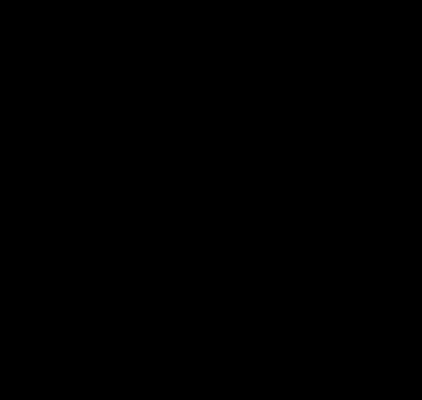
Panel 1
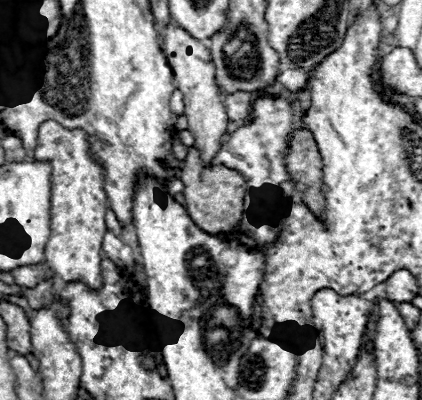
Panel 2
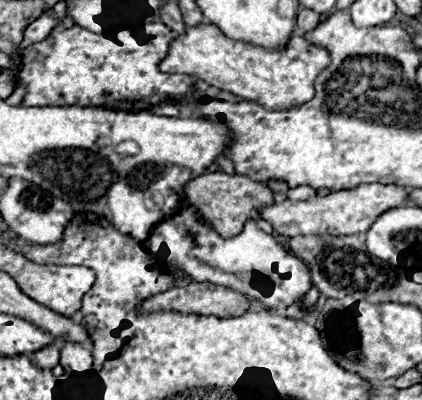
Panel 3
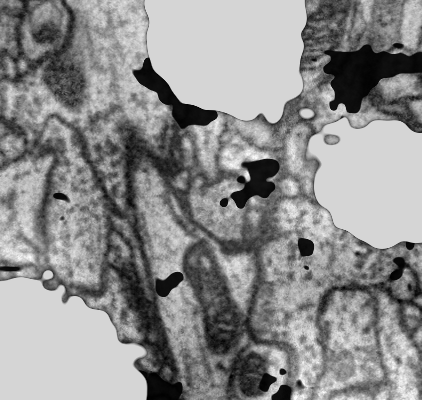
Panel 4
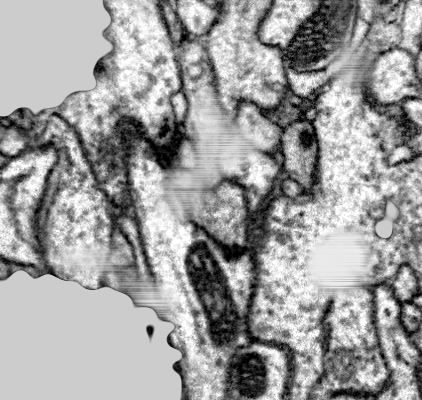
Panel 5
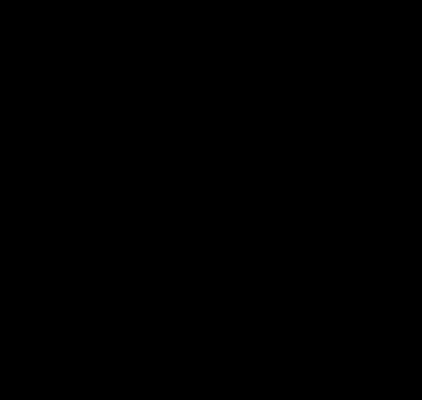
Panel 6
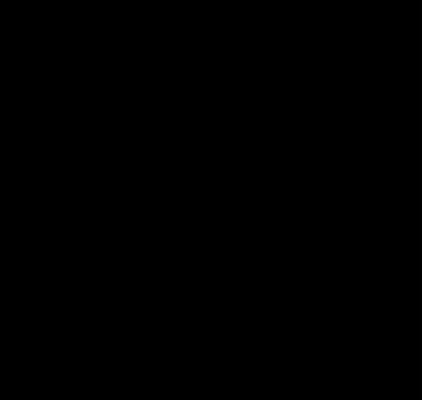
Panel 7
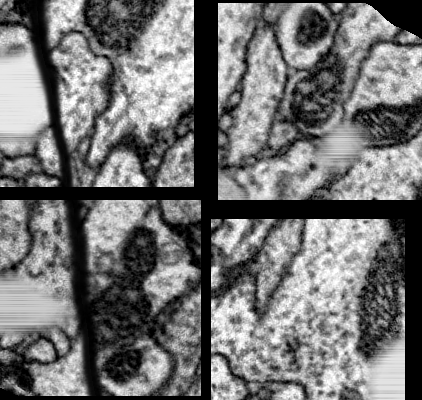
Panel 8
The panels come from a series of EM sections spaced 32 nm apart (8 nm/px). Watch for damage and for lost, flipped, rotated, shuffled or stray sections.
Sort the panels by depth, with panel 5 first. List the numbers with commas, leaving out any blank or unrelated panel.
5, 4, 2, 8, 3

